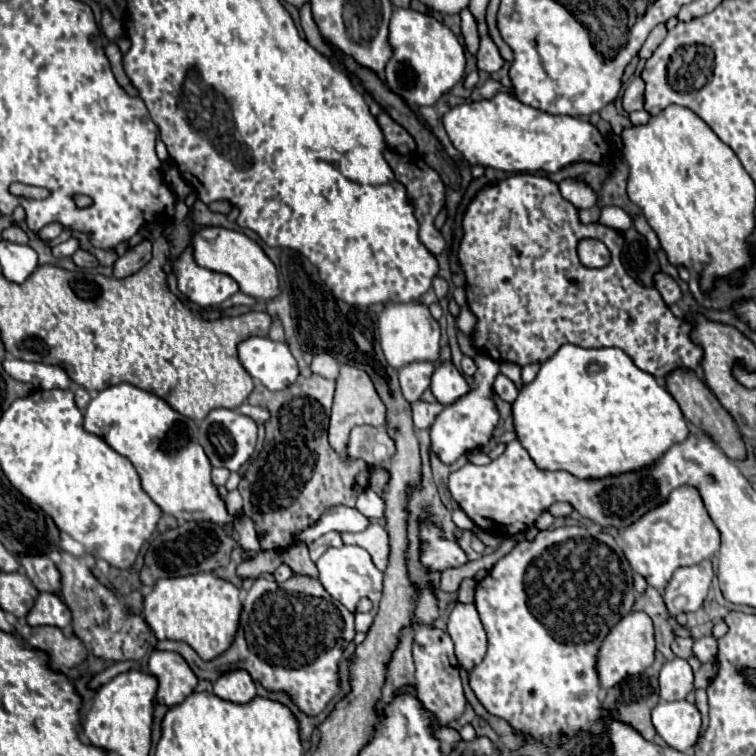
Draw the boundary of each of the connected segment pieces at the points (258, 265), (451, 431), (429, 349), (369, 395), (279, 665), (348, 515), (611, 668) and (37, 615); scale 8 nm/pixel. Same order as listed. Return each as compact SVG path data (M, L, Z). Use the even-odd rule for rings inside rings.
M203 227L203 229L195 231L191 243L193 243L195 259L201 267L207 267L211 271L219 271L219 273L233 277L245 295L269 301L281 293L277 267L265 255L265 251L247 235L237 233L237 231L229 231L223 227Z
M477 355L475 363L477 363L477 373L473 375L475 385L469 391L469 395L461 397L457 403L445 407L437 415L435 423L431 425L431 451L443 463L455 463L467 451L485 447L489 443L491 435L493 435L493 429L495 429L497 421L499 421L497 407L491 399L491 383L499 375L499 363L495 359L491 359L489 355Z
M385 303L379 315L379 335L381 335L381 349L389 365L399 371L401 367L415 363L415 361L431 361L439 359L439 323L431 317L429 309L421 303Z
M343 365L339 379L337 379L337 389L335 389L335 399L333 399L333 411L331 411L331 423L329 423L329 443L337 453L343 453L349 443L349 431L355 425L373 425L381 427L387 421L387 409L383 401L379 399L369 375L357 367Z
M295 573L283 583L275 579L263 579L263 577L255 579L253 587L243 593L243 613L241 613L241 623L239 623L235 641L217 659L203 661L187 643L179 643L179 641L159 641L157 649L179 653L199 679L205 679L211 683L217 681L227 671L245 669L251 675L251 679L259 681L267 691L287 693L291 701L305 715L317 717L341 689L337 671L339 671L339 659L343 655L343 641L351 643L353 637L355 637L355 615L347 607L337 603L317 579Z
M343 505L329 507L321 515L321 519L313 527L301 531L297 535L297 539L301 543L311 543L311 541L315 541L317 537L321 537L323 533L329 533L329 531L339 531L339 533L345 533L345 531L363 531L363 529L369 527L369 523L371 521L363 513L359 513L357 509L343 507Z
M629 613L625 615L603 639L599 653L597 653L597 675L599 675L599 685L603 689L611 689L617 685L621 679L629 675L643 673L651 663L655 655L655 637L653 637L653 623L647 613Z
M41 593L27 615L27 623L31 627L39 625L53 625L53 627L67 627L69 625L69 609L65 603L53 593Z

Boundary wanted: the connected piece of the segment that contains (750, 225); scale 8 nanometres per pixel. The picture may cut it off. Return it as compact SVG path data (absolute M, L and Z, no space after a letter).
M683 105L665 107L647 125L625 127L619 137L629 167L627 195L657 233L669 261L675 267L703 267L703 291L717 277L739 283L741 269L753 263L747 237L755 229L755 185L733 149Z

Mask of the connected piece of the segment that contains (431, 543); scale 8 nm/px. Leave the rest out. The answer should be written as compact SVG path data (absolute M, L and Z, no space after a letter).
M423 523L421 539L423 539L421 561L425 563L425 567L445 571L449 567L459 567L467 563L467 555L463 553L463 549L453 541L445 541L437 527Z

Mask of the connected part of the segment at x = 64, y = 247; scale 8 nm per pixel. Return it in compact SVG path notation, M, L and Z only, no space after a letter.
M69 237L69 239L63 241L61 245L53 247L51 251L53 251L53 257L71 257L77 249L79 249L79 241L73 239L73 237Z

